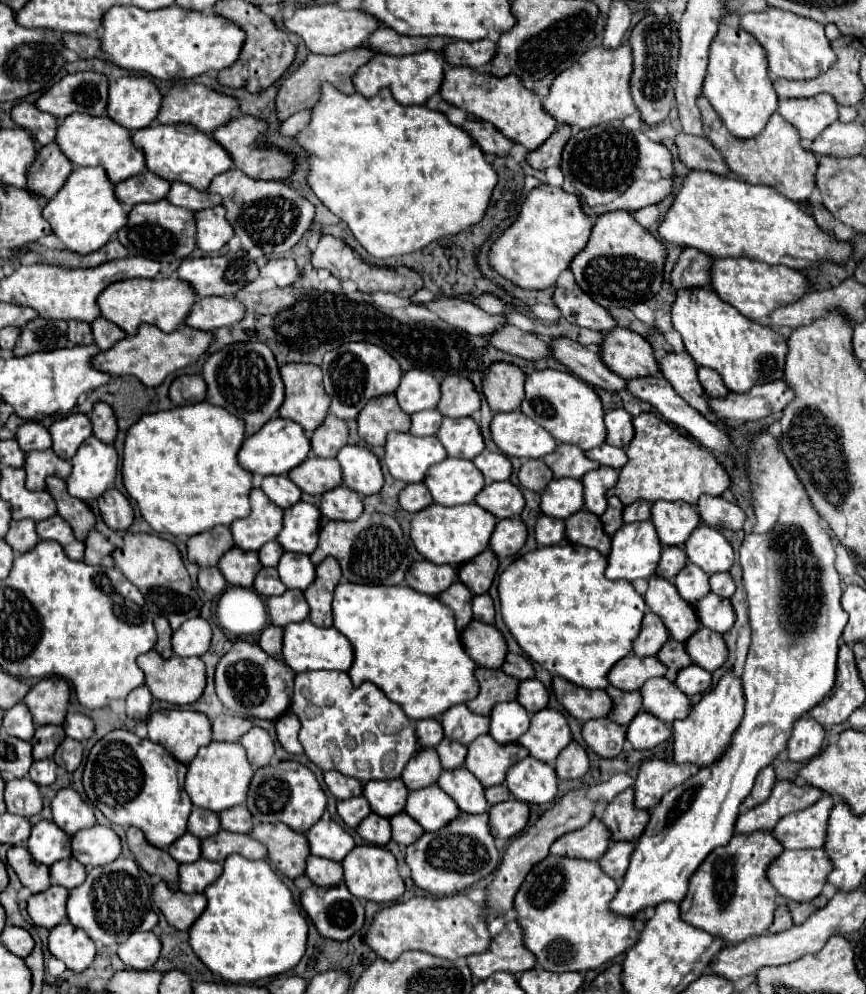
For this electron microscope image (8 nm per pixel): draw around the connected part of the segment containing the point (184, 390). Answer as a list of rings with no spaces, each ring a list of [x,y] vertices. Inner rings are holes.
[[[180,375],[172,381],[168,395],[174,405],[200,403],[206,395],[206,383],[198,375]]]

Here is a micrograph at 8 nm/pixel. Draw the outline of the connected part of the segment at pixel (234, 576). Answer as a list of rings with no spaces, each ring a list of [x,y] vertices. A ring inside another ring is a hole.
[[[232,547],[218,561],[218,569],[222,571],[224,579],[236,587],[252,587],[252,581],[254,581],[256,573],[260,571],[260,567],[262,565],[260,565],[256,553],[242,551],[238,547]]]

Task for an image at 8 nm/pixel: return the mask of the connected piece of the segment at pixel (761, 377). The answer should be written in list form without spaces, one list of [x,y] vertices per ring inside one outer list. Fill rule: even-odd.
[[[710,287],[678,289],[672,305],[674,329],[682,335],[686,351],[696,365],[710,367],[720,373],[726,387],[746,393],[750,387],[784,377],[788,343],[782,335],[744,317],[738,309],[724,303]]]

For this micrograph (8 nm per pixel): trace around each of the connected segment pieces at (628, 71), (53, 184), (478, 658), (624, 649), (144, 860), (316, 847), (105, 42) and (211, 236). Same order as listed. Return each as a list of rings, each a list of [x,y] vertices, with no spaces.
[[[624,43],[618,49],[606,49],[598,45],[586,51],[570,69],[562,71],[554,79],[550,93],[542,101],[542,105],[546,113],[550,113],[558,123],[578,125],[580,129],[610,123],[614,119],[624,119],[636,111],[636,105],[630,95],[630,77],[632,77],[630,45]]]
[[[58,143],[44,145],[38,153],[36,163],[32,165],[28,173],[28,189],[44,195],[46,199],[52,199],[62,189],[72,169],[74,165],[62,153]]]
[[[472,619],[462,631],[462,643],[470,659],[478,667],[486,669],[500,669],[508,651],[502,633],[494,625],[486,625],[476,619]]]
[[[566,543],[538,547],[536,551],[518,557],[498,581],[502,619],[522,651],[546,671],[584,689],[606,689],[610,667],[632,651],[632,639],[638,635],[646,613],[642,595],[638,595],[628,581],[608,581],[604,569],[606,559],[596,549]]]
[[[130,827],[126,831],[126,843],[136,857],[136,863],[148,875],[158,875],[162,881],[166,881],[170,891],[178,891],[178,867],[180,867],[180,863],[174,861],[166,849],[152,847],[144,839],[144,833],[138,827]]]
[[[320,819],[308,833],[306,839],[310,843],[312,855],[326,857],[332,861],[342,861],[348,851],[354,849],[354,839],[346,833],[336,821]]]
[[[170,5],[156,11],[112,7],[102,21],[102,51],[122,69],[148,73],[156,79],[194,79],[230,67],[244,45],[244,29],[216,13],[202,13]]]
[[[224,205],[196,213],[196,243],[204,253],[222,251],[234,237],[234,229],[226,219]]]

